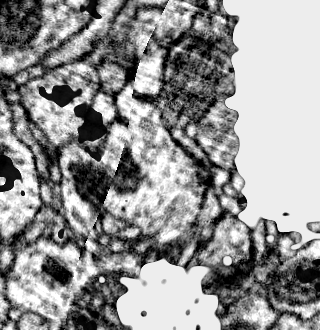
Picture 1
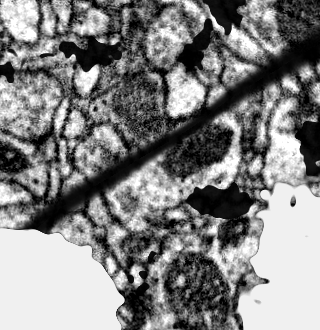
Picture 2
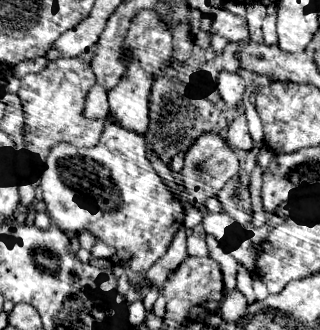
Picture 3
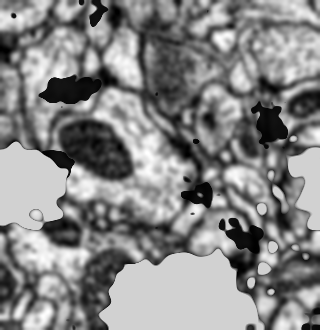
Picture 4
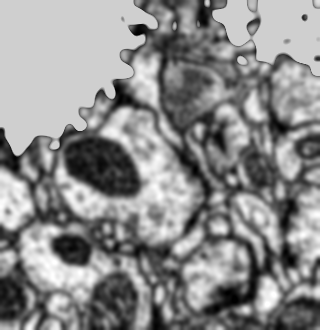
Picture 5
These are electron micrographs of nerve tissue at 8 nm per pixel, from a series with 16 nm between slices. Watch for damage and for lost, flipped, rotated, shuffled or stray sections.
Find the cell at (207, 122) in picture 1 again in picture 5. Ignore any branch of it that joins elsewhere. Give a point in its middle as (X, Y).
(229, 135)

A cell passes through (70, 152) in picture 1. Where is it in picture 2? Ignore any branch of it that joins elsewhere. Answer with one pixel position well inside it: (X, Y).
(175, 153)

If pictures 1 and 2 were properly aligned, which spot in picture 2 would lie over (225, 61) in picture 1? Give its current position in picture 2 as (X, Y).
(111, 93)

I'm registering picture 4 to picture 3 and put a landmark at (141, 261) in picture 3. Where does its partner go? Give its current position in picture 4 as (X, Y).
(162, 218)

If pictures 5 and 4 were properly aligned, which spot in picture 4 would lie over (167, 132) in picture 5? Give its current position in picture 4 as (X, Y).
(156, 117)

